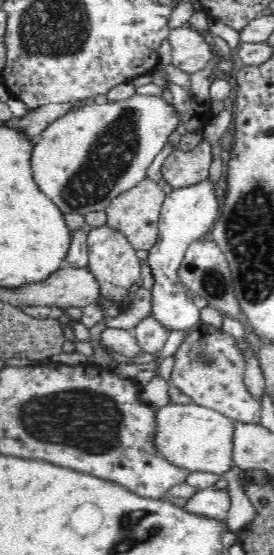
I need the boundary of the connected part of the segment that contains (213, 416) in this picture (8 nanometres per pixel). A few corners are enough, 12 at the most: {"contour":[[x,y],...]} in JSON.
{"contour":[[197,403],[156,407],[155,444],[175,466],[225,474],[233,418]]}

